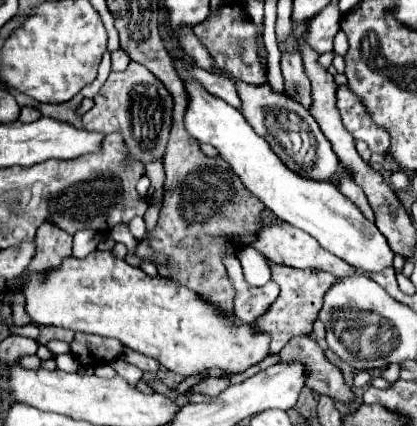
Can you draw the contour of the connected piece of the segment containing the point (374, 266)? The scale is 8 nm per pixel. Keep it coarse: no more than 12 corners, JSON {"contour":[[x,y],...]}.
{"contour":[[186,81],[184,125],[276,217],[366,273],[378,227],[332,183],[290,171],[226,101]]}

